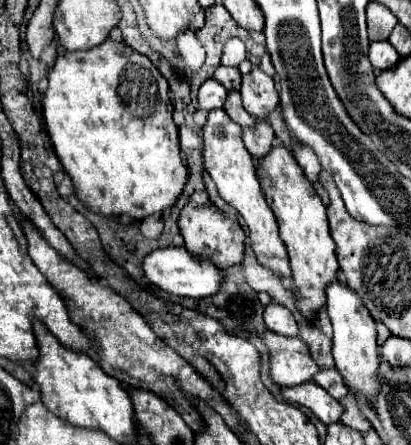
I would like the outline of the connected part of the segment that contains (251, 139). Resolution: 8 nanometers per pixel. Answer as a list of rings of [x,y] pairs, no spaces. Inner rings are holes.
[[[259,122],[257,126],[243,130],[245,148],[251,152],[255,160],[261,160],[263,156],[267,156],[267,150],[273,148],[273,140],[275,140],[275,134],[267,122]]]

